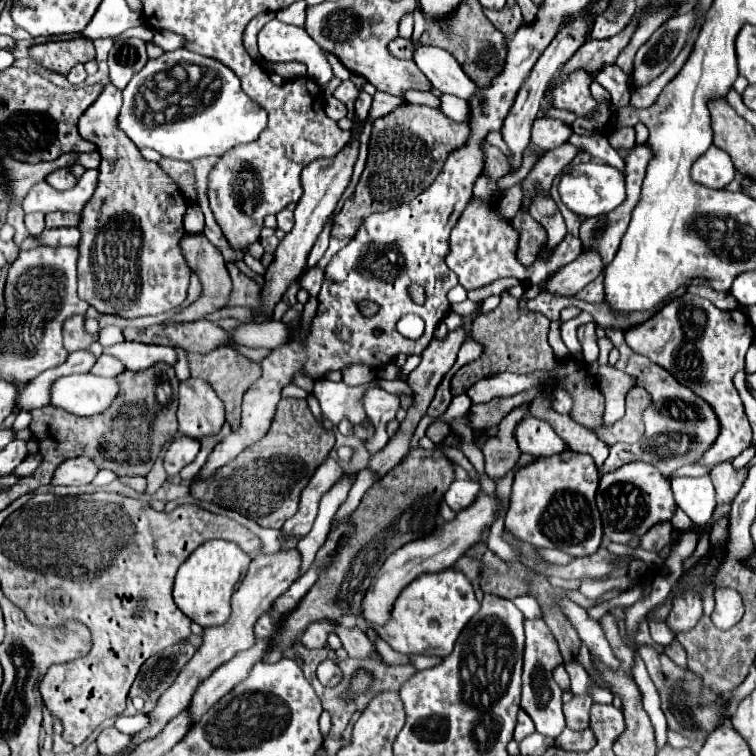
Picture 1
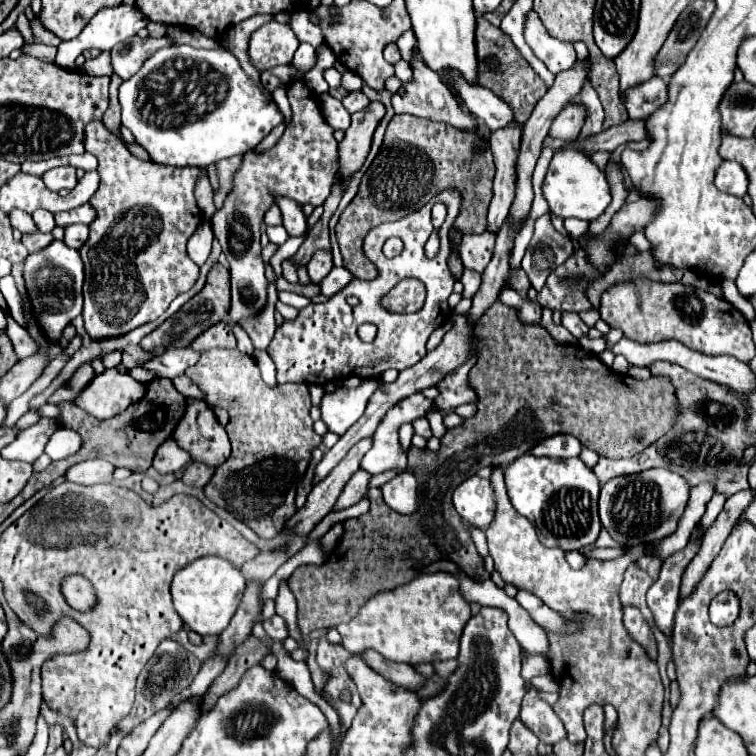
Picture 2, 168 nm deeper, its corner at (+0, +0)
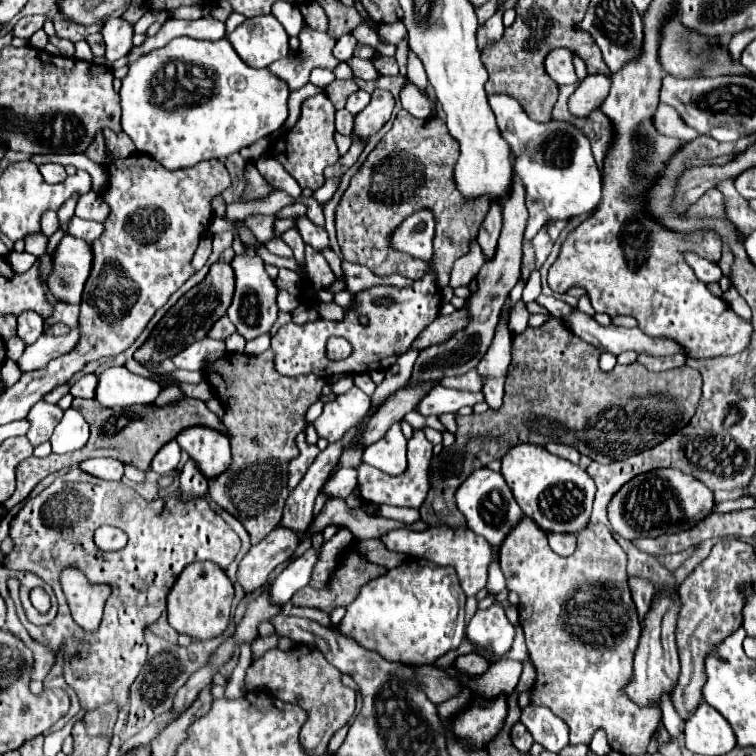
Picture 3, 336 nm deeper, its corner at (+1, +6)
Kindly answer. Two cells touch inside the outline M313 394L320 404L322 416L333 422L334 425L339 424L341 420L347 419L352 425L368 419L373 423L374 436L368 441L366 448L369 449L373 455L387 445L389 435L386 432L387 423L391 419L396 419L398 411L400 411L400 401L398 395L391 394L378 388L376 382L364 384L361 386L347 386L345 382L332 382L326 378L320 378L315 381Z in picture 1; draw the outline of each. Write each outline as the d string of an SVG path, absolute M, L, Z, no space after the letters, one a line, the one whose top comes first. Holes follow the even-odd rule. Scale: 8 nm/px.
M326 378L315 381L313 394L320 404L322 416L339 424L341 420L347 419L352 425L366 419L366 412L360 398L363 397L366 387L376 385L376 382L361 386L347 386L345 382L332 382Z
M376 385L366 387L360 401L366 412L366 419L370 420L374 426L374 436L366 445L370 453L374 455L387 445L390 437L386 432L387 423L391 419L396 419L400 411L400 401L398 395L386 392Z

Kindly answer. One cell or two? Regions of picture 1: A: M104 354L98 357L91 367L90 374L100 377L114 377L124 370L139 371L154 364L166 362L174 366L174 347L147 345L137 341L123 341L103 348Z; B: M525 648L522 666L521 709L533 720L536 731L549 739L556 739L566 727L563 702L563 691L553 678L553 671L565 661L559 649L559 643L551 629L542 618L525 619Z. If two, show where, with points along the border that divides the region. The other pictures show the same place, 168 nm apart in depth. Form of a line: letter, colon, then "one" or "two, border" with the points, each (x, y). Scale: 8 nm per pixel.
A: two, border (104, 354), (116, 357), (126, 369)
B: one

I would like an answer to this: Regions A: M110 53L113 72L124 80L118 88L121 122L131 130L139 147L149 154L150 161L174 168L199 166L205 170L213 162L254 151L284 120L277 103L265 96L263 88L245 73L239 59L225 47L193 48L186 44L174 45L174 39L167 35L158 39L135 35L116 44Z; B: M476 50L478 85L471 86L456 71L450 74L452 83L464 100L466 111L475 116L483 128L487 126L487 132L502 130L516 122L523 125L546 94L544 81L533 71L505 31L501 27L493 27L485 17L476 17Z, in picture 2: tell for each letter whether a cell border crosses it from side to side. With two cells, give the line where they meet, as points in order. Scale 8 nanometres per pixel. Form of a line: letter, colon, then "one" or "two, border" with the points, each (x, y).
A: two, border (173, 45), (165, 46), (155, 51), (134, 74), (124, 81)
B: two, border (478, 85), (483, 85), (496, 93), (512, 110), (517, 121)

